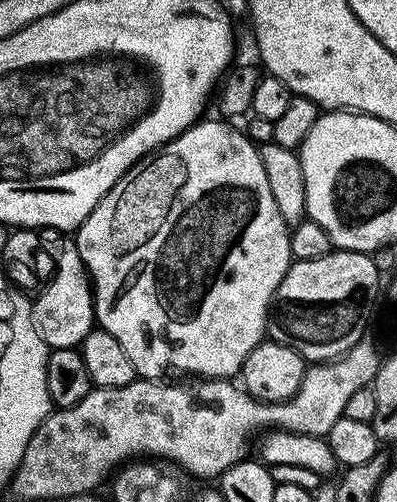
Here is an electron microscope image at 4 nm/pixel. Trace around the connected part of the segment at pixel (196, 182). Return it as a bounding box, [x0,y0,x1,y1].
[75,119,294,381]

